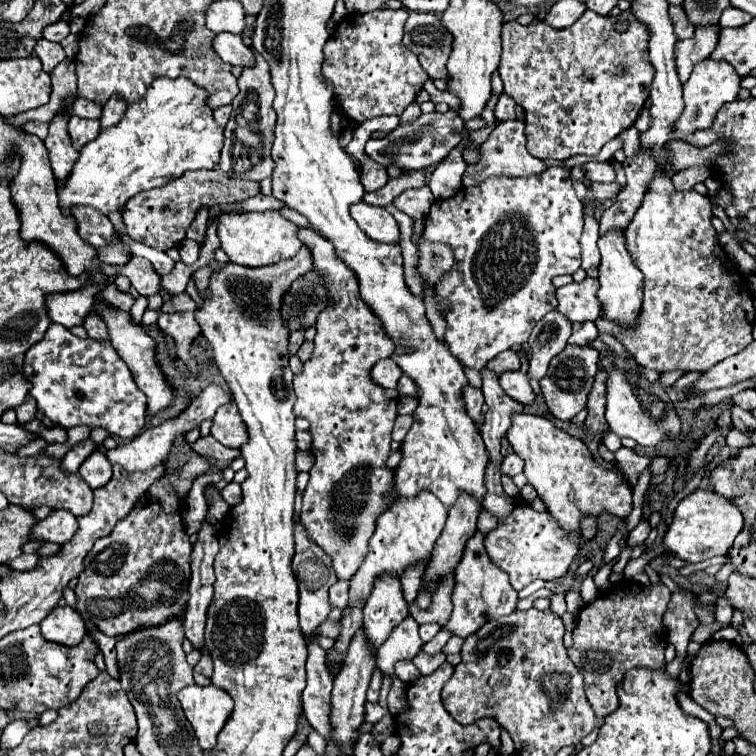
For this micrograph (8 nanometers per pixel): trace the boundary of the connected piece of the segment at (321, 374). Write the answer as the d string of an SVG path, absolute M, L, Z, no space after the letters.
M298 228L298 238L310 250L314 268L320 272L320 280L328 290L330 300L330 304L318 314L316 320L314 352L310 360L302 364L302 372L294 376L294 392L298 398L294 404L294 416L306 418L310 422L310 452L316 458L310 470L308 486L302 494L300 520L308 538L332 558L332 570L336 572L336 578L350 580L368 554L368 540L376 530L378 516L396 502L396 496L390 496L394 488L394 472L386 466L386 458L390 454L390 432L398 416L398 390L382 388L372 380L370 374L378 360L392 356L394 344L388 340L388 336L384 336L376 316L372 316L368 306L360 300L352 272L348 272L348 268L336 260L332 244L328 244L328 240L324 240L324 236L312 228Z

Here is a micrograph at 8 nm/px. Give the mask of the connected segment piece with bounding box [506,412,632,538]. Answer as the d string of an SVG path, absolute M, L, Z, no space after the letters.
M524 412L516 414L506 436L514 452L526 462L524 474L528 482L534 486L546 504L546 510L556 518L568 536L582 538L580 524L584 516L600 516L602 512L610 512L622 520L630 516L632 488L624 474L614 468L600 466L582 440L556 428L548 418Z

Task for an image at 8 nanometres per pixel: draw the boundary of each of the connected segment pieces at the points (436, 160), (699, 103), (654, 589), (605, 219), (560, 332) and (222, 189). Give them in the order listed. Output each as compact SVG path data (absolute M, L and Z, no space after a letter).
M452 110L444 114L430 112L430 114L422 114L408 126L398 126L396 130L392 130L388 136L380 140L368 140L366 154L374 162L386 168L398 164L402 170L424 170L428 166L438 166L450 154L450 150L460 144L462 130L464 130L464 122L456 120L456 114Z
M702 60L700 64L696 64L696 70L692 72L690 80L684 84L684 102L686 108L680 114L680 118L672 124L672 136L676 140L684 140L686 136L698 132L698 130L706 130L714 124L718 110L736 100L740 92L740 76L736 76L736 72L732 72L730 64L712 64L712 60Z
M622 580L580 610L576 628L572 632L574 646L568 650L568 656L584 676L586 698L594 708L598 720L604 720L620 706L616 688L624 680L624 674L628 670L666 668L666 638L662 618L668 602L670 590L664 584L652 584L650 588L646 588L630 580Z
M640 144L640 152L634 158L624 158L624 170L626 186L620 192L620 196L612 202L612 206L602 214L600 236L604 236L610 230L624 232L628 228L632 216L644 202L650 182L658 176L658 162Z
M548 312L534 326L528 340L532 350L532 358L528 364L530 380L540 382L546 376L550 360L566 348L570 336L572 336L572 324L564 316L560 316L560 312Z
M218 168L184 172L184 176L170 180L164 188L152 188L152 192L140 192L140 196L134 196L132 200L128 200L128 204L124 206L122 218L128 234L134 240L166 252L172 246L180 246L180 242L186 238L186 230L192 224L200 206L238 202L238 200L256 196L258 190L260 190L258 182L232 178L220 172Z

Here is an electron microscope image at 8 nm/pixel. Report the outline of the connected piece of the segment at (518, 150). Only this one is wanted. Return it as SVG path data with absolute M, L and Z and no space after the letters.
M508 120L508 122L500 122L492 130L488 140L480 146L480 160L476 164L468 166L468 170L462 176L462 184L466 188L468 186L478 186L480 182L484 182L490 176L508 176L508 178L532 176L532 174L544 172L544 168L546 168L546 164L542 160L536 160L534 156L530 156L528 150L526 150L524 122L522 120Z

